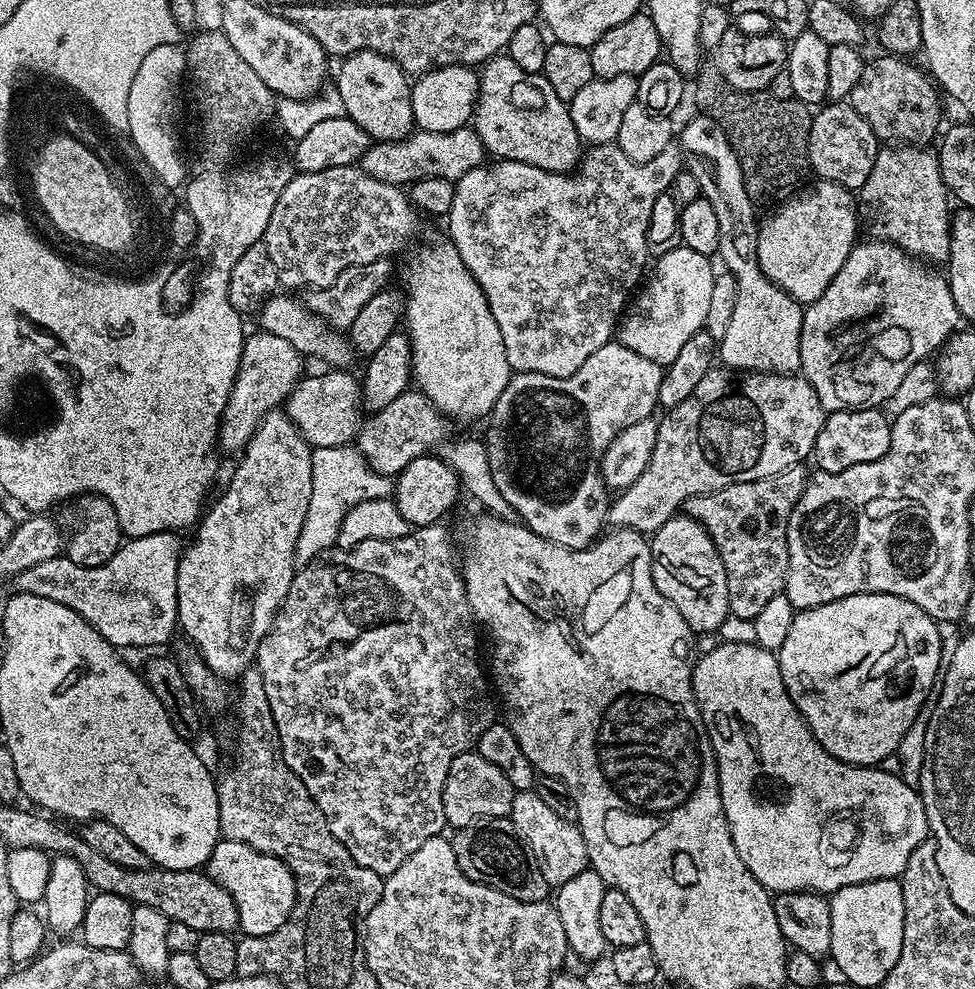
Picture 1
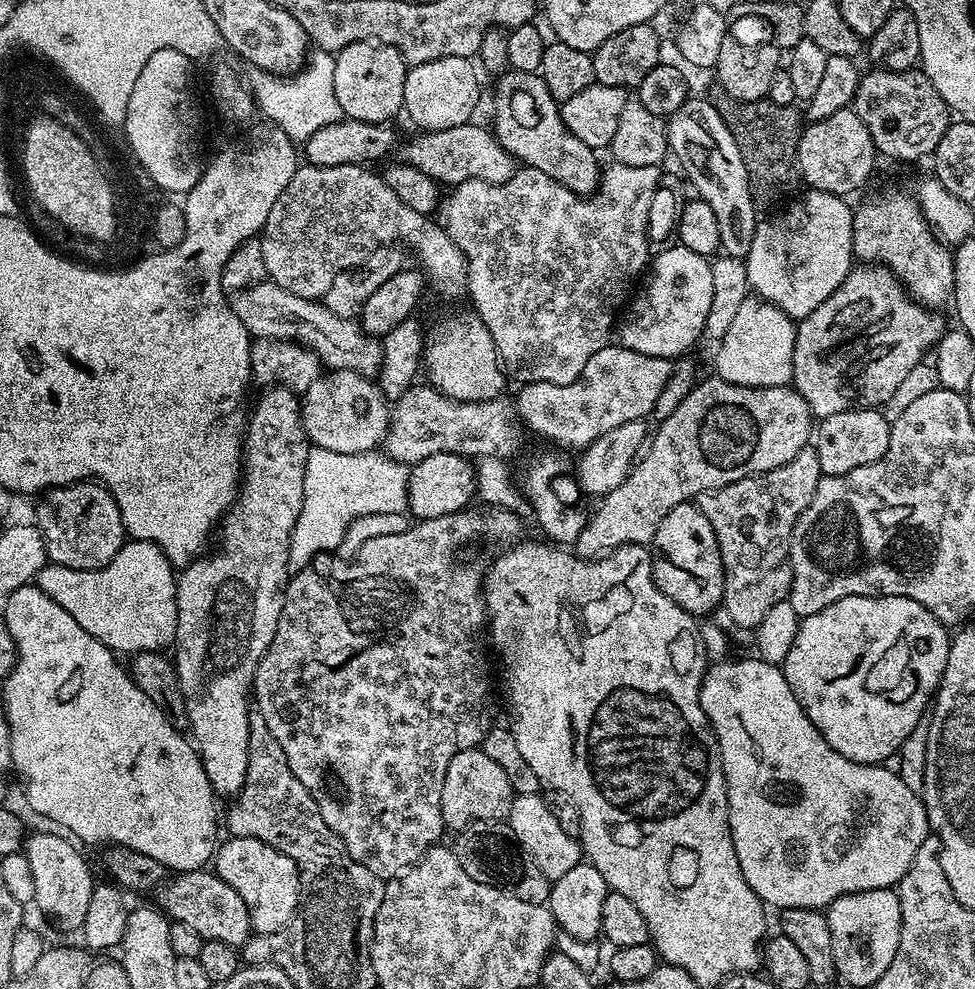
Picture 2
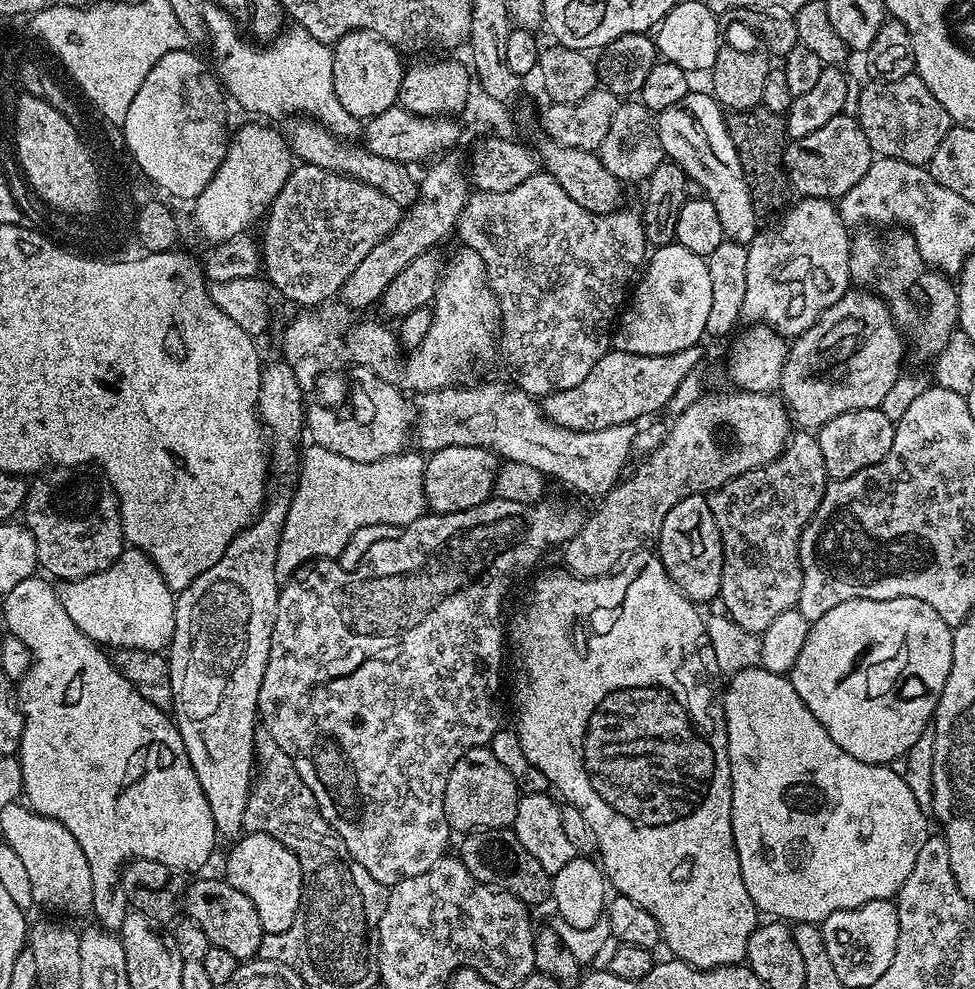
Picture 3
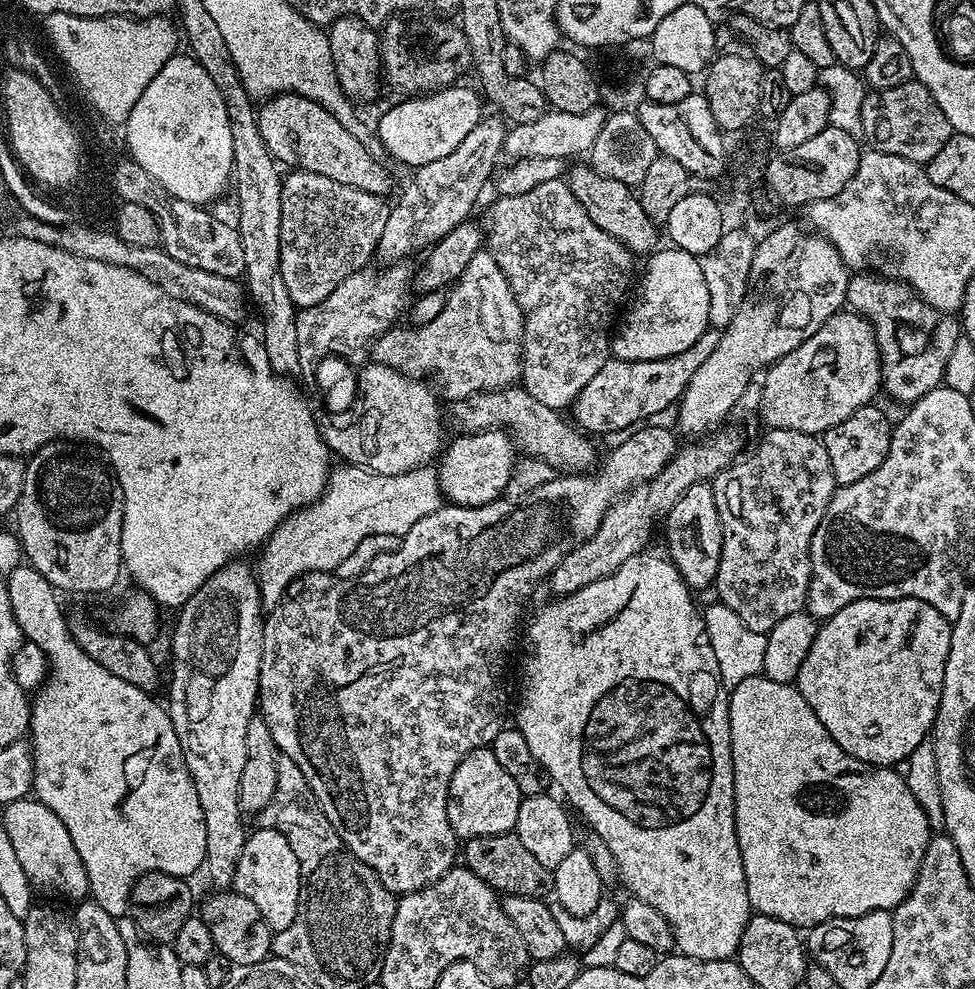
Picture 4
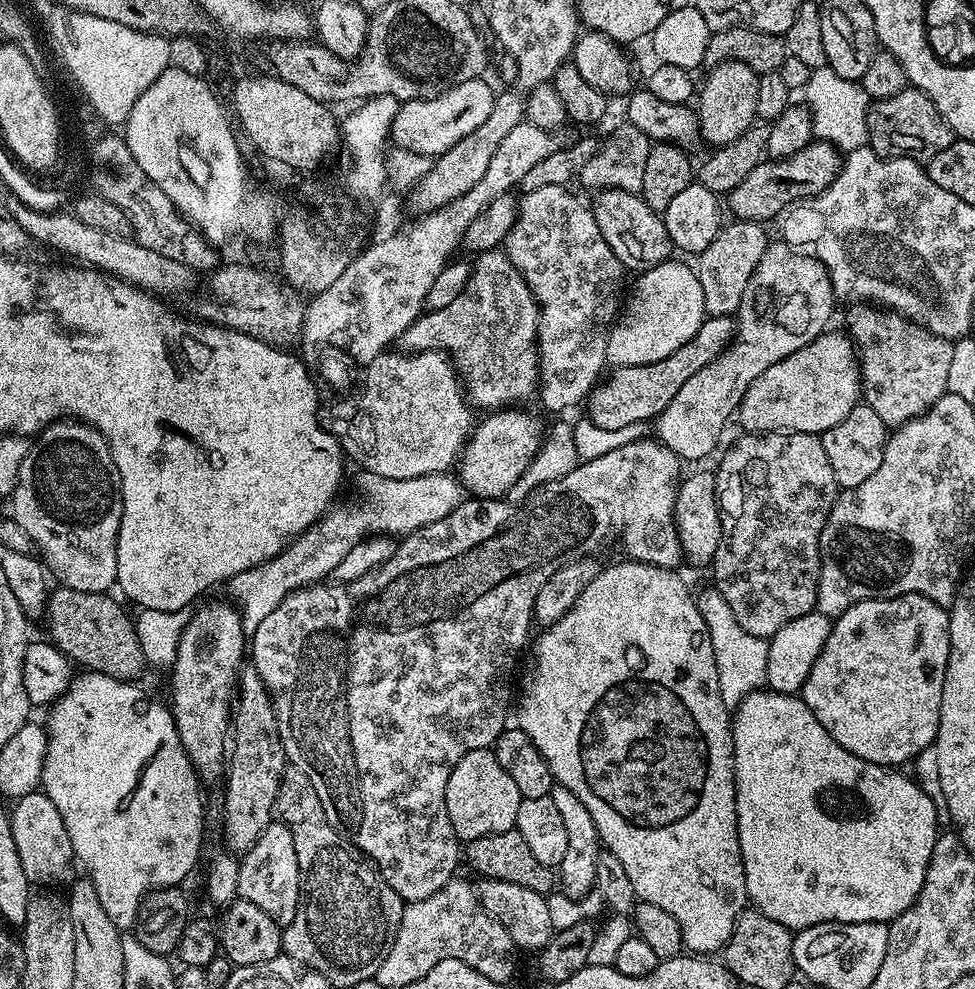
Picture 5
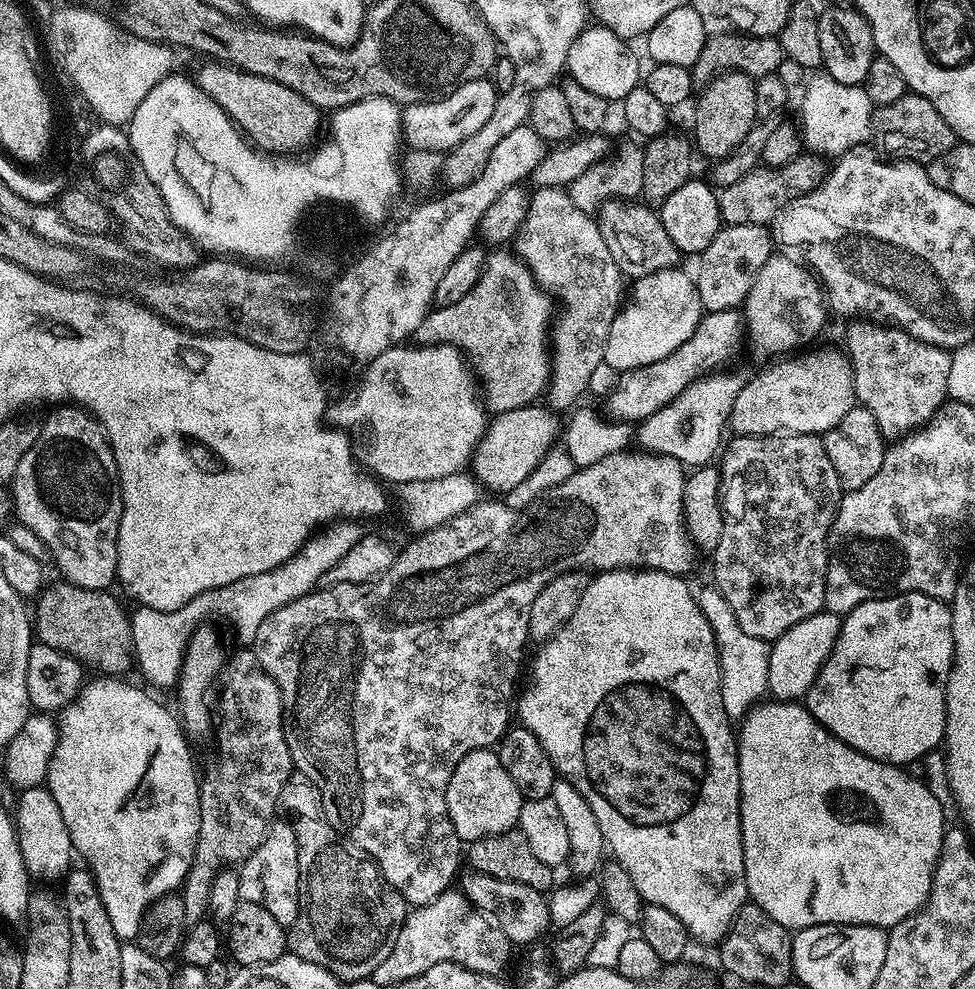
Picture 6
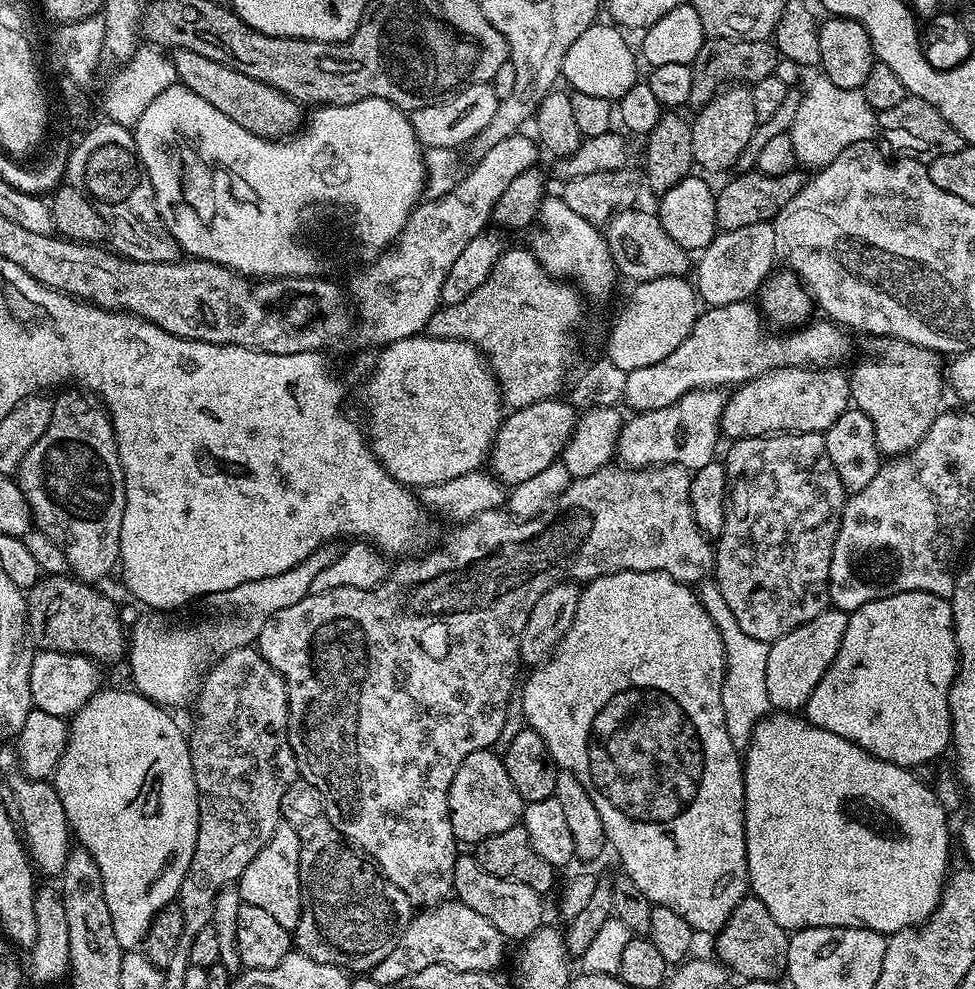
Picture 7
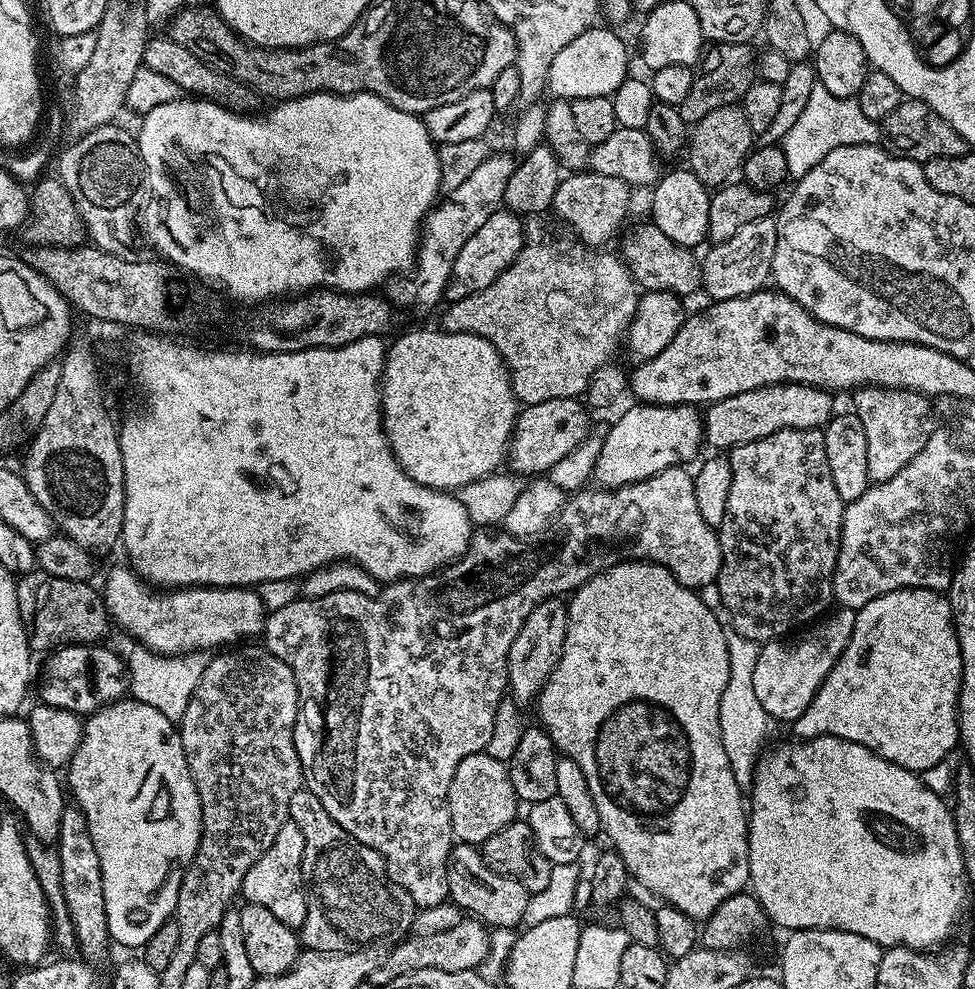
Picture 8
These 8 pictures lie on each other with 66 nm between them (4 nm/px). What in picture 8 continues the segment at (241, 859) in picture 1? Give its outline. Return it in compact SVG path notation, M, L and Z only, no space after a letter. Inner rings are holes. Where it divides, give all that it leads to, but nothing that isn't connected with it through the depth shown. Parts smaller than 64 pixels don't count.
M289 820L284 823L282 830L270 842L270 850L246 870L246 878L240 887L240 896L247 903L254 906L266 906L278 922L286 922L286 926L294 929L301 929L306 922L306 910L308 909L308 893L302 874L302 858L306 850L306 842L302 838L302 830L294 826L294 822Z

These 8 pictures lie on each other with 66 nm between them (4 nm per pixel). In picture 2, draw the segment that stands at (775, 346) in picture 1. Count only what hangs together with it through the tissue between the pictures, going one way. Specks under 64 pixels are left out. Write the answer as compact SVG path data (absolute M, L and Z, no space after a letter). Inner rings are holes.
M690 98L676 113L667 117L666 123L671 155L676 155L681 170L696 187L695 195L704 200L718 217L718 238L723 255L747 257L750 242L754 242L758 209L752 200L746 166L738 142L734 142L734 134L730 134L726 122L722 122L718 110L708 98ZM748 295L730 330L726 330L724 337L718 341L717 348L720 349L716 352L715 375L734 386L769 388L791 385L796 325L797 321L787 316L777 304Z

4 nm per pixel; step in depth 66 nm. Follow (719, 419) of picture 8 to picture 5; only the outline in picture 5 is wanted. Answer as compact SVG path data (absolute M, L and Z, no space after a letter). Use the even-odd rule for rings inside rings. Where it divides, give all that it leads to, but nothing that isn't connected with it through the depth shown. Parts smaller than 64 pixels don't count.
M825 331L823 336L817 336L802 350L774 362L746 390L746 394L740 400L738 409L738 420L744 427L743 431L748 434L759 434L762 432L810 432L823 434L830 430L830 426L838 426L846 414L861 399L862 389L860 386L860 365L856 355L856 346L852 343L851 336L843 331Z

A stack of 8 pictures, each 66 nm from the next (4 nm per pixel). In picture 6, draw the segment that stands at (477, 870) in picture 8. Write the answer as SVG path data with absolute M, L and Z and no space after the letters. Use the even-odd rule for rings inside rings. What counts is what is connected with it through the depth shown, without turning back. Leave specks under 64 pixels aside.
M468 868L459 875L458 886L468 901L480 912L491 913L491 908L496 911L494 923L513 945L528 944L550 928L545 893L530 886L522 886L522 882L502 882L502 878L490 878L480 871Z

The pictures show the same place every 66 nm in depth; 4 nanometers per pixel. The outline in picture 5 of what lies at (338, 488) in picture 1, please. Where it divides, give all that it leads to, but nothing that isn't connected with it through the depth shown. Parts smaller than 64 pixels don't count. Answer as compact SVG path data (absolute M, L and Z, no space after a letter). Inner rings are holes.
M451 471L422 474L418 478L382 478L371 474L364 474L361 477L360 488L362 491L368 492L368 501L365 504L342 505L343 503L341 503L339 506L333 507L325 512L315 524L308 527L301 536L295 537L292 543L282 549L273 560L267 560L256 568L232 577L230 587L236 591L237 600L242 604L248 600L248 616L246 612L243 617L245 633L255 632L258 622L265 620L273 610L278 610L278 606L282 606L282 598L286 598L291 592L296 592L299 588L306 588L310 584L327 581L334 568L351 553L354 546L358 546L360 541L367 540L373 534L383 534L393 538L409 536L410 533L416 532L420 528L430 526L430 522L438 522L442 518L446 518L466 499L464 485Z

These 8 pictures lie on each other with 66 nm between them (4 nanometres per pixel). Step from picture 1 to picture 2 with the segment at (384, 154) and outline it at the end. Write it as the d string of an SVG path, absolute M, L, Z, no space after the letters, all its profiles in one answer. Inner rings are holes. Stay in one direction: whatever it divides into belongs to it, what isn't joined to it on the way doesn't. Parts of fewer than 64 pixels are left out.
M469 122L450 129L421 131L409 144L401 143L395 149L394 156L400 159L397 161L401 165L422 170L422 174L430 174L430 178L444 186L455 186L467 180L501 184L514 178L518 162L498 143L495 135L485 125L484 129L476 123Z

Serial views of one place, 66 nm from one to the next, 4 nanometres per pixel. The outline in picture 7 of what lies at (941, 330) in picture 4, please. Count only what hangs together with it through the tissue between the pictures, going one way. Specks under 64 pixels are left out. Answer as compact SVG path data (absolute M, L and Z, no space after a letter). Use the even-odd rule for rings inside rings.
M880 338L873 344L876 344L872 348L876 357L869 364L860 364L850 372L848 390L851 403L860 408L862 414L866 414L866 418L870 418L870 422L874 424L874 434L881 453L885 457L895 458L903 456L911 448L918 446L918 442L926 438L926 430L934 426L937 416L942 411L940 395L943 394L944 388L940 385L941 357L929 348L923 348L905 340Z

